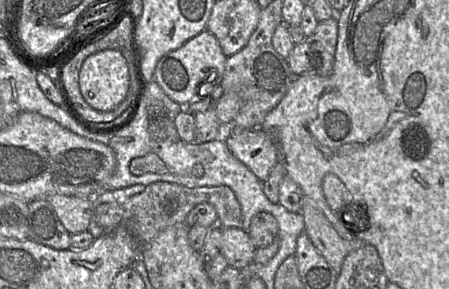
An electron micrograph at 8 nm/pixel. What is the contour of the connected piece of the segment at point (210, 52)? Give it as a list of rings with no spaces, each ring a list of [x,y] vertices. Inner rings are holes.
[[[204,30],[180,48],[161,57],[156,64],[153,80],[174,102],[187,105],[197,97],[200,87],[199,96],[203,97],[208,94],[210,85],[221,84],[226,59],[217,38],[208,30]],[[206,81],[209,81],[210,85],[203,84]]]

